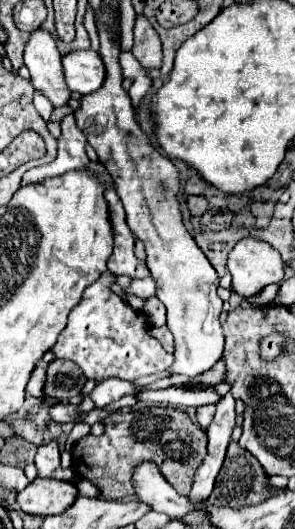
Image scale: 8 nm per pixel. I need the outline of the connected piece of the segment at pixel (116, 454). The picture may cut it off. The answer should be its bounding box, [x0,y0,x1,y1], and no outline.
[72,408,208,500]

